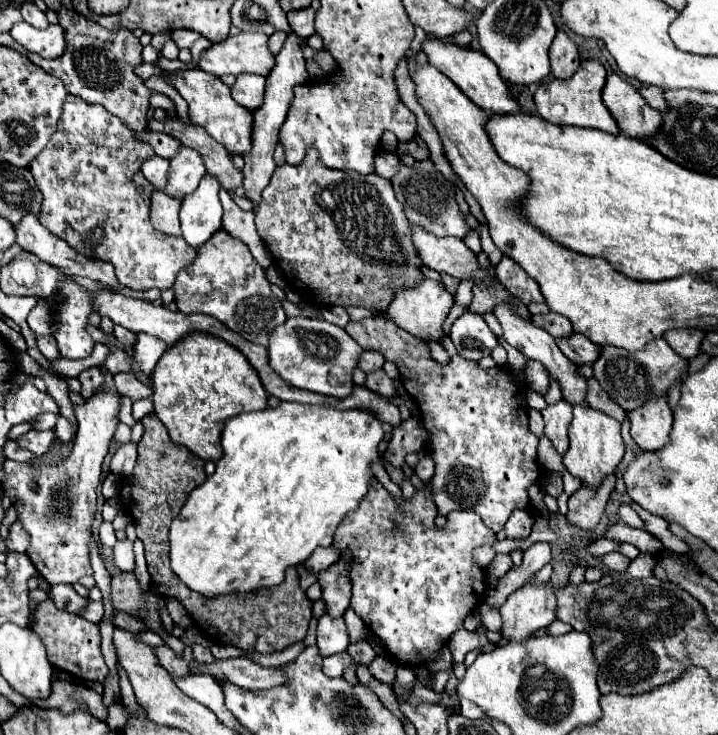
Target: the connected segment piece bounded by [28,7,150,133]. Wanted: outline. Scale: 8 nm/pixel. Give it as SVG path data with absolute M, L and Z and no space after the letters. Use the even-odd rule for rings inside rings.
M64 7L58 11L58 21L66 31L66 53L58 59L42 59L36 53L28 53L28 59L62 79L70 95L82 97L88 103L100 103L112 115L120 117L132 131L144 131L148 123L150 89L134 75L134 67L142 63L142 45L138 37L134 37L128 29L108 31Z

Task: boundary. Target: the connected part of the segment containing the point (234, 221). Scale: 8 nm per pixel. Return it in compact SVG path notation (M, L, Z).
M220 187L220 201L224 207L224 219L222 219L222 227L234 235L236 239L240 239L242 243L248 245L250 253L254 255L256 261L260 261L260 265L266 269L272 265L272 257L268 253L268 249L264 247L260 235L256 233L254 227L254 213L252 211L242 211L230 197L230 193L226 193L224 187Z

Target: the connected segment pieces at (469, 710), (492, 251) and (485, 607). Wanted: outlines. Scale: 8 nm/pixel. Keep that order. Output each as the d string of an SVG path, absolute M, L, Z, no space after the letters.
M466 699L460 700L460 713L469 719L480 719L485 715L476 704Z
M480 225L478 227L478 231L480 231L480 241L482 241L482 251L490 257L490 263L492 263L492 267L496 267L496 263L502 259L502 253L500 253L500 249L492 243L492 239L490 239L490 233L488 233L488 229L484 227L484 225Z
M482 603L480 605L480 617L482 617L482 625L490 631L500 631L500 625L502 625L502 619L498 615L498 609L494 609L492 605L488 603Z

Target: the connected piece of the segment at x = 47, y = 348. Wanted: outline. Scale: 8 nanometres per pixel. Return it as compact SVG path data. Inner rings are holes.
M36 335L36 341L38 341L38 349L40 349L40 353L42 353L48 361L54 361L54 359L60 357L60 353L56 353L56 341L52 341L52 337Z

